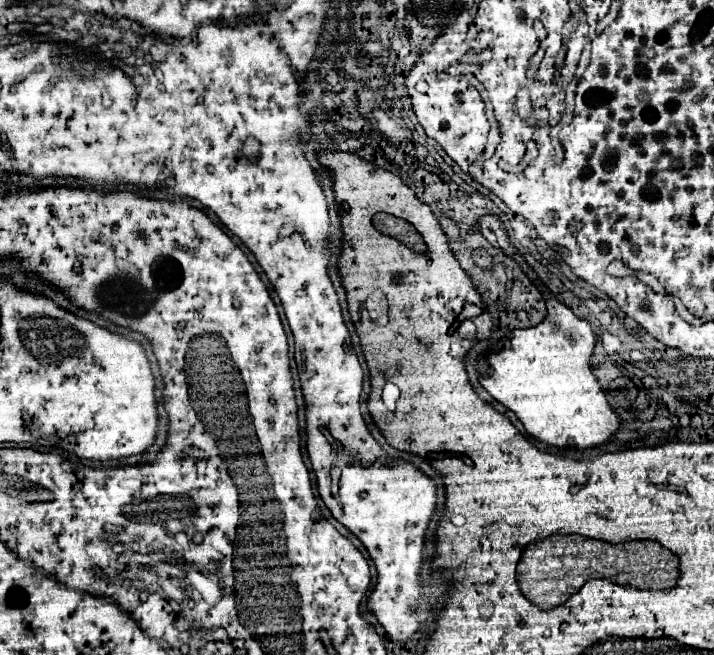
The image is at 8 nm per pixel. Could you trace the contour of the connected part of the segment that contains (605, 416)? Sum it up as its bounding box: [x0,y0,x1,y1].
[480,298,620,448]

